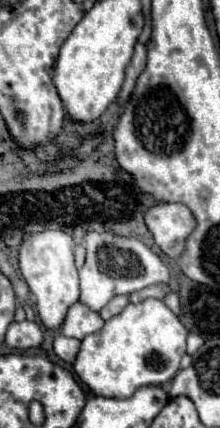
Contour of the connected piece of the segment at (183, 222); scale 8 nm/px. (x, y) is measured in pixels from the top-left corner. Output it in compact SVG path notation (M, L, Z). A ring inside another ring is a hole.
M176 202L150 206L144 214L144 222L154 236L154 242L170 258L178 258L182 254L186 238L194 230L194 216L184 204Z

